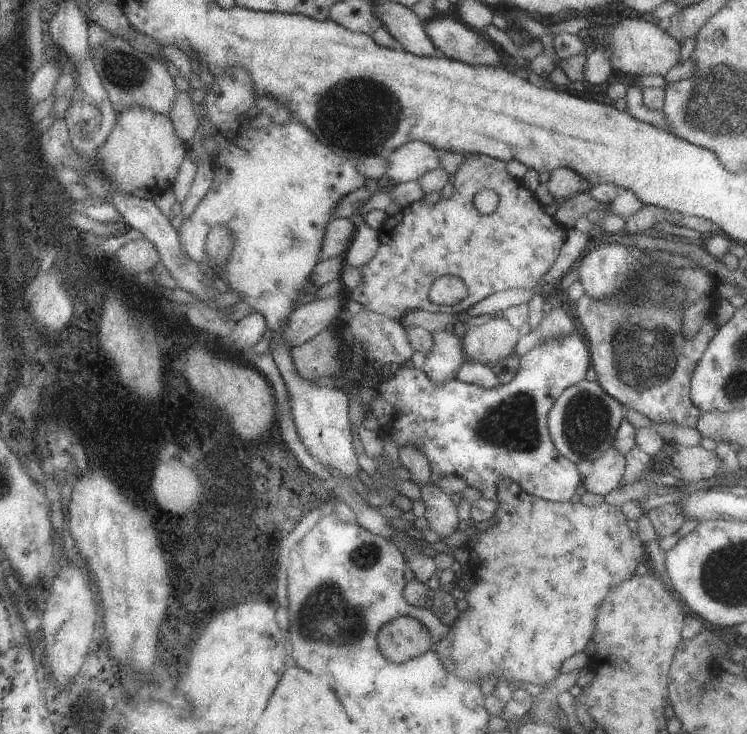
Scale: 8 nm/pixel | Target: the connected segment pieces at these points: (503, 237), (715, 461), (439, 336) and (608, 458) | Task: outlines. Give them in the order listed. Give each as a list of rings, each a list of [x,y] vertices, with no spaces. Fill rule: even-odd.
[[[482,154],[468,155],[468,158],[459,164],[452,177],[452,184],[454,192],[450,198],[440,200],[436,204],[418,200],[384,220],[384,226],[378,231],[380,247],[364,266],[360,266],[362,282],[349,293],[349,298],[362,304],[365,311],[384,314],[398,321],[408,310],[418,309],[432,314],[459,315],[496,292],[512,288],[530,290],[550,270],[566,242],[567,229],[545,212],[544,206],[535,194],[528,190],[522,179],[509,174],[508,165],[505,165],[504,161]],[[487,189],[498,194],[499,202],[492,214],[484,215],[474,208],[472,198],[480,190]],[[444,274],[462,278],[462,282],[468,286],[468,296],[464,300],[454,305],[436,305],[430,302],[430,288],[438,278],[444,277]]]
[[[700,445],[677,448],[670,460],[672,466],[680,472],[679,479],[688,483],[718,475],[722,462],[716,452],[705,450]]]
[[[451,329],[432,332],[434,344],[426,354],[426,362],[421,370],[434,382],[444,384],[446,380],[456,379],[456,372],[466,360],[464,348]]]
[[[616,446],[608,448],[600,458],[592,463],[592,474],[583,478],[581,490],[606,496],[620,486],[625,472],[626,458],[616,450]]]

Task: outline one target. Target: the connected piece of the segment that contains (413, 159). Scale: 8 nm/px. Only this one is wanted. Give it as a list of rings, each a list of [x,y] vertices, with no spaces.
[[[422,140],[410,141],[389,154],[385,176],[391,184],[417,181],[428,170],[442,168],[442,154],[446,154],[446,151],[434,148],[432,144]]]

